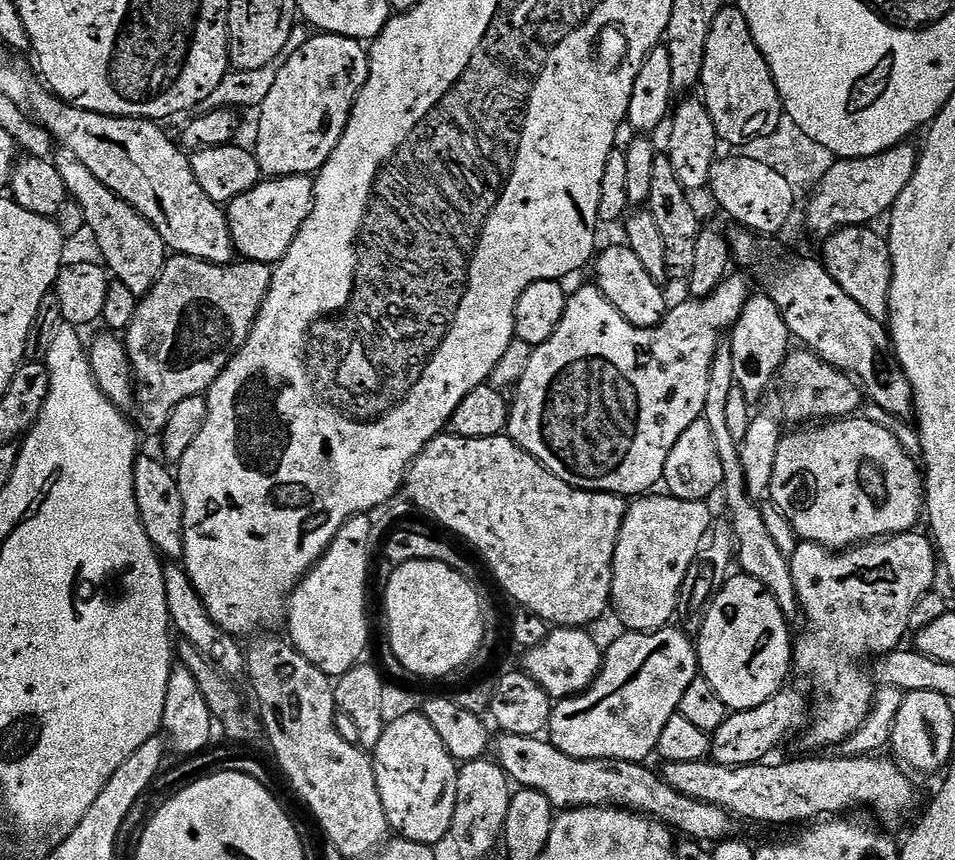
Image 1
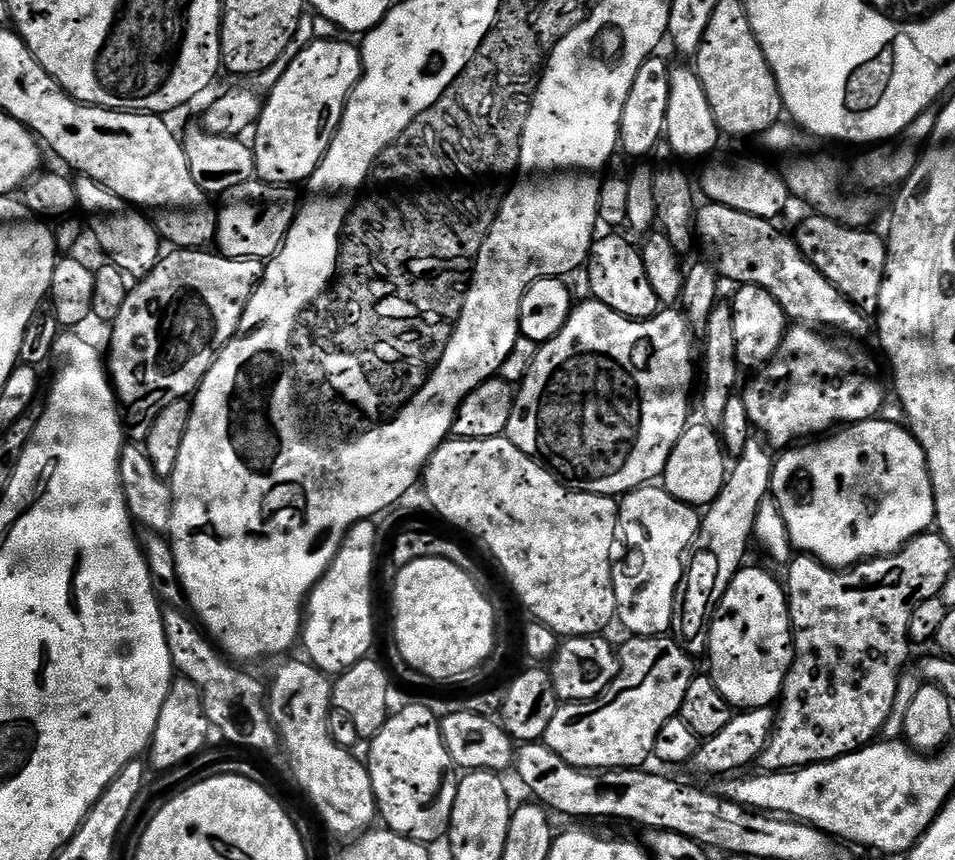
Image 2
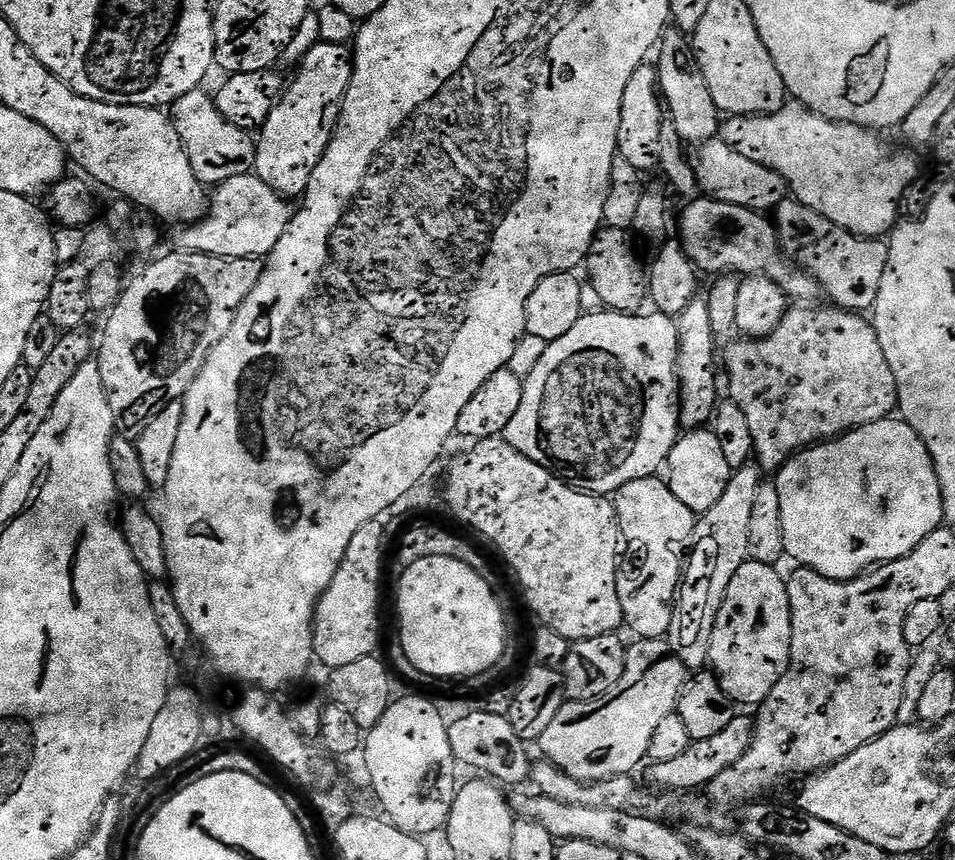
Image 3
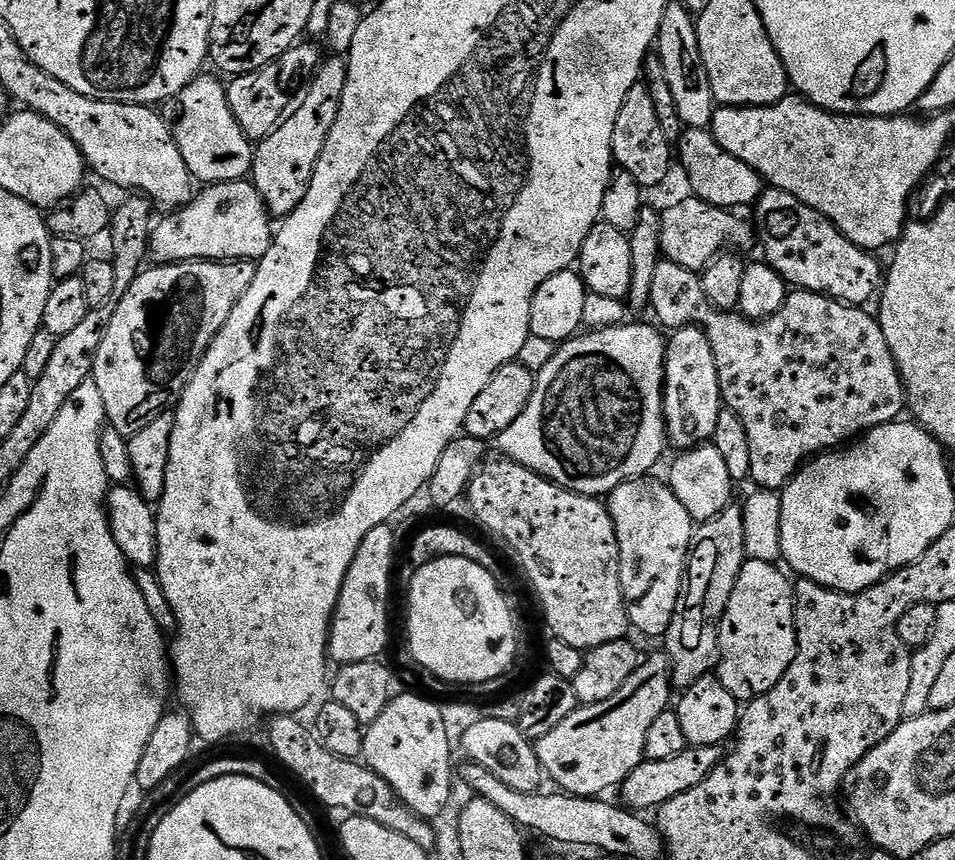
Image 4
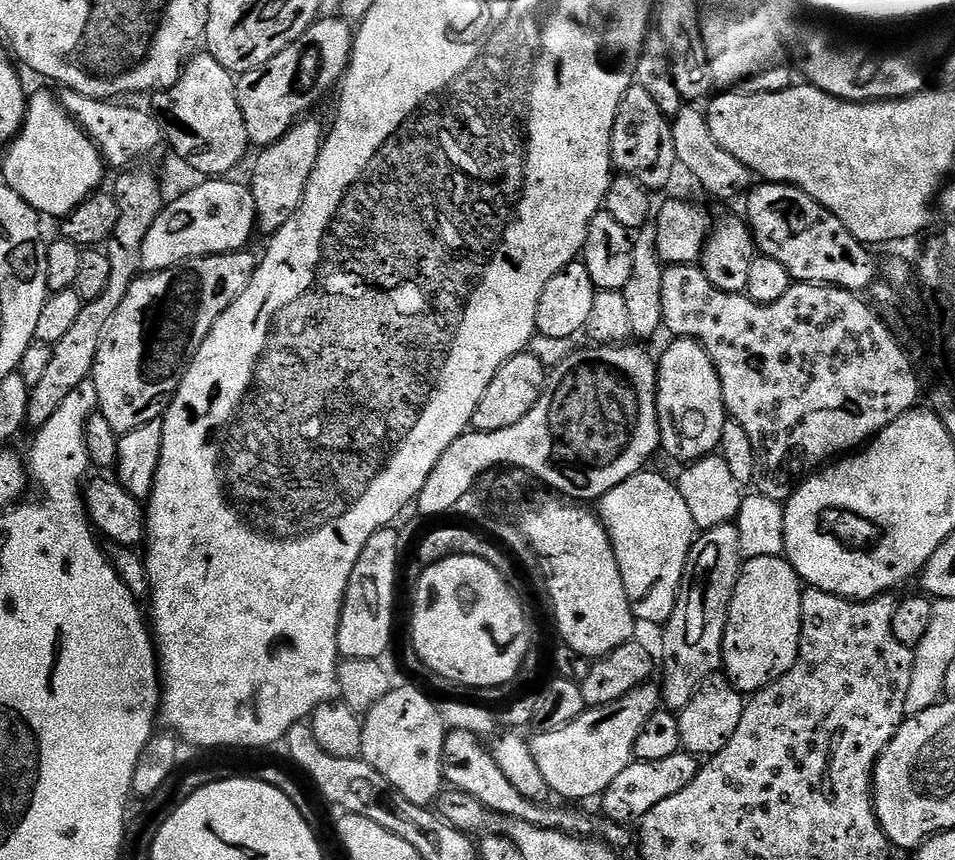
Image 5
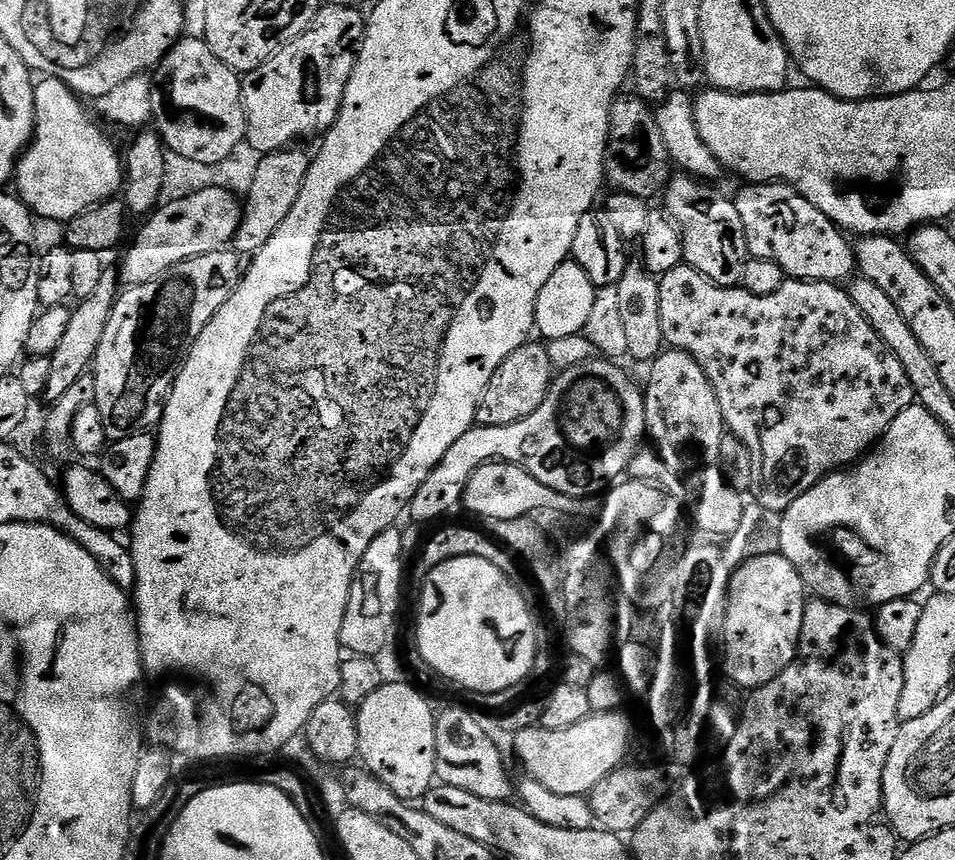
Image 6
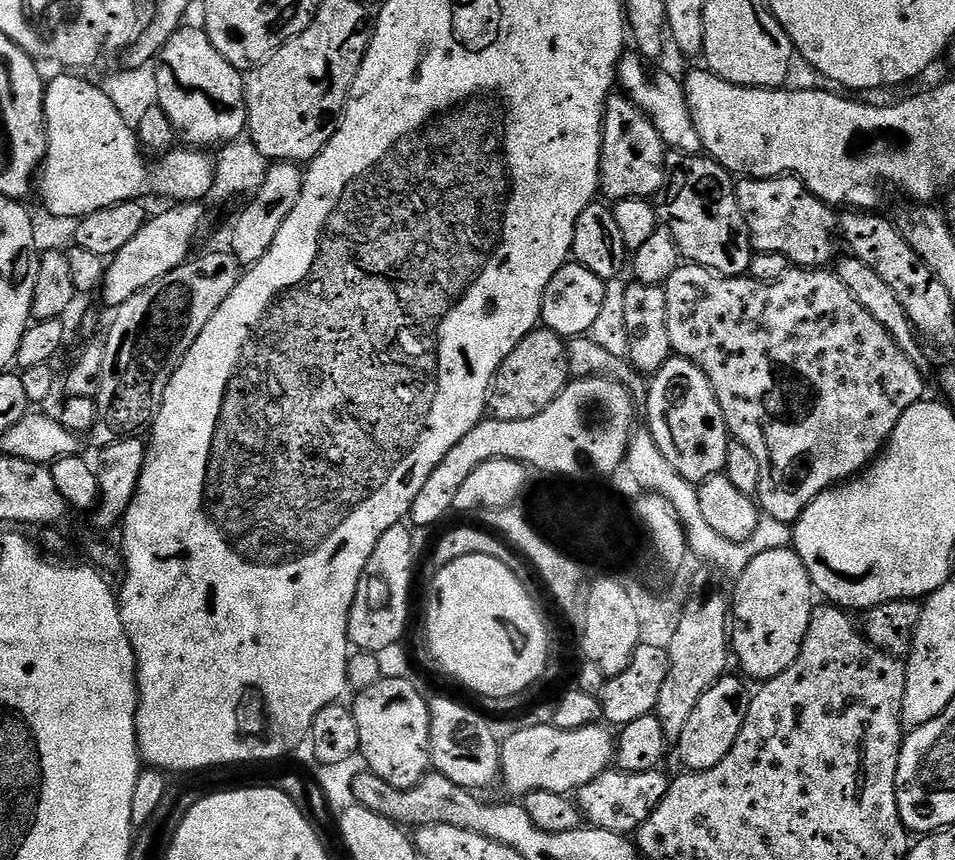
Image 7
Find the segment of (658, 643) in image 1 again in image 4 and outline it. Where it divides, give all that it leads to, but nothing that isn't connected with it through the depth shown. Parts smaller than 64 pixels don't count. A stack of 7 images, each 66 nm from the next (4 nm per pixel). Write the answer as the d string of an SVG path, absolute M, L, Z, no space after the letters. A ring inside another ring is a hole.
M659 655L652 656L649 660L648 657L641 659L634 674L626 678L626 686L622 686L614 698L578 706L570 718L558 722L550 734L535 741L544 775L556 783L553 785L559 791L569 796L596 798L604 794L607 788L615 789L623 784L624 779L640 765L644 759L646 730L650 730L658 714L669 711L674 696L667 655Z

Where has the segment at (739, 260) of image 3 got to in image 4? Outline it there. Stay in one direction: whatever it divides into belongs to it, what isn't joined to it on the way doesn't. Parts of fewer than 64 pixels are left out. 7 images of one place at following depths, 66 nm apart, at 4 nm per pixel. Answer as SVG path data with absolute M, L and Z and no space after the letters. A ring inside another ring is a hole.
M688 194L685 200L672 204L660 212L660 250L663 259L674 262L686 270L700 274L725 250L740 250L755 245L758 240L753 225L739 220L735 211L716 208Z

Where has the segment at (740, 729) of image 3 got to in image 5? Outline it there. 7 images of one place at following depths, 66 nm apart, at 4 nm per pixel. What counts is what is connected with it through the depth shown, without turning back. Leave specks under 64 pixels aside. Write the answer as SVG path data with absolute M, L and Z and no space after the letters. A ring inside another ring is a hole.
M683 750L670 754L670 758L662 758L662 762L636 760L628 764L626 770L622 770L622 774L618 774L618 778L614 778L614 782L610 782L610 786L602 793L607 819L614 824L635 825L646 814L650 814L658 802L670 798L670 794L678 794L678 790L686 790L686 786L694 782L700 766L701 761L697 757Z

